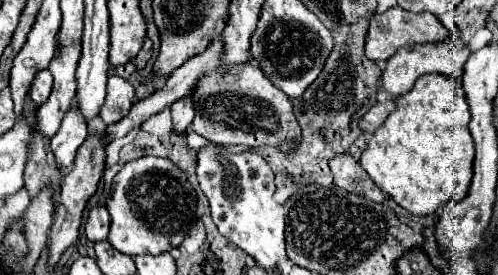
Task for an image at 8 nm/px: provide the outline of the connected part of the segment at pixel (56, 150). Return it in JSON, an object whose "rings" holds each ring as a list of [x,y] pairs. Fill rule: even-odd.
{"rings":[[[74,103],[72,109],[64,115],[64,121],[56,135],[50,141],[50,149],[56,157],[56,163],[62,167],[62,171],[68,171],[68,167],[74,163],[78,147],[86,141],[88,131],[86,131],[86,119],[80,113],[78,105]]]}

